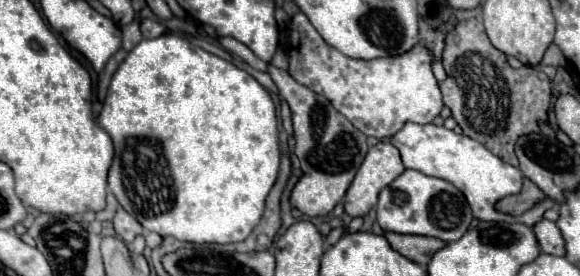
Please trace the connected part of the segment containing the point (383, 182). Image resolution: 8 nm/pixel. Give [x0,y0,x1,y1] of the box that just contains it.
[344,141,404,217]

